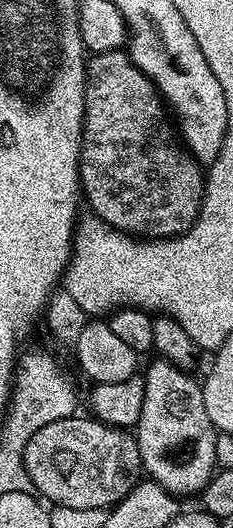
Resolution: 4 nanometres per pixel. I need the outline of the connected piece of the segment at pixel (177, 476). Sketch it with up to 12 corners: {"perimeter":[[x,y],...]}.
{"perimeter":[[155,359],[133,436],[180,498],[217,469],[203,386]]}

